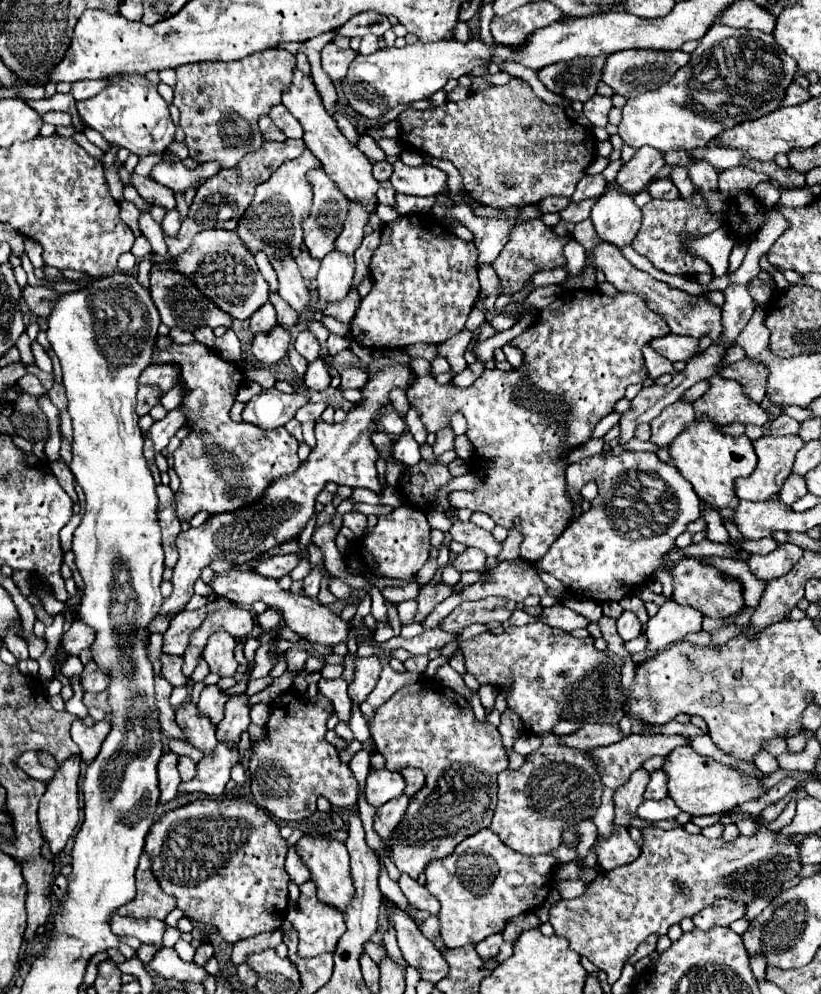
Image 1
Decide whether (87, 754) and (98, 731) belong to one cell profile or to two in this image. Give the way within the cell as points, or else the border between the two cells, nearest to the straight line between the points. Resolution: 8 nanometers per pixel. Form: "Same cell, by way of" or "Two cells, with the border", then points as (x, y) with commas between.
Same cell, by way of (94, 743)

